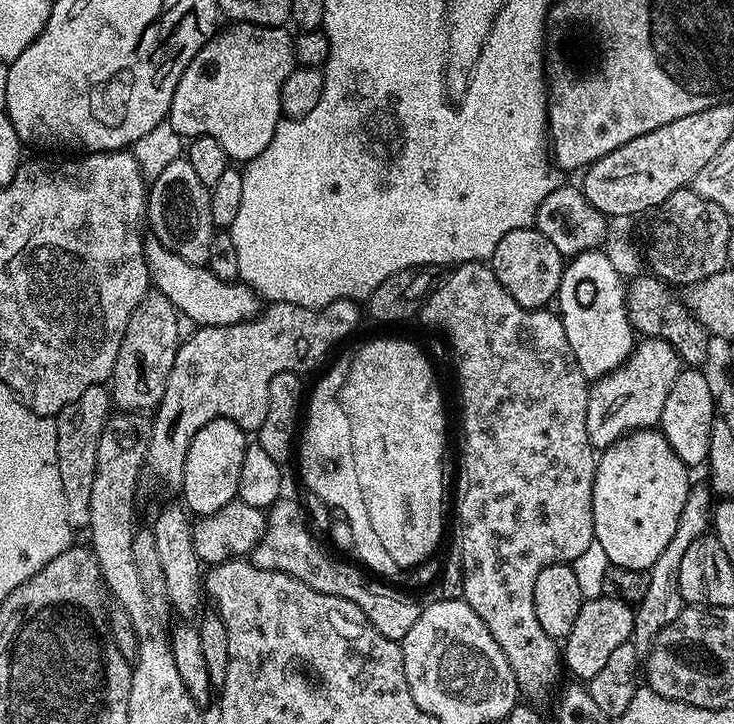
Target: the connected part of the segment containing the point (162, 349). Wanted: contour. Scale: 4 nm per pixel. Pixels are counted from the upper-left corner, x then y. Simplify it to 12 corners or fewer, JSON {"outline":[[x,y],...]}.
{"outline":[[170,298],[138,302],[110,377],[120,412],[164,397],[182,343]]}

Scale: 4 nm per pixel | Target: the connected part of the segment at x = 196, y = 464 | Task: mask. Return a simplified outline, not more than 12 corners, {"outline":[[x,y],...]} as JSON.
{"outline":[[230,418],[194,434],[183,503],[197,517],[237,499],[249,443]]}

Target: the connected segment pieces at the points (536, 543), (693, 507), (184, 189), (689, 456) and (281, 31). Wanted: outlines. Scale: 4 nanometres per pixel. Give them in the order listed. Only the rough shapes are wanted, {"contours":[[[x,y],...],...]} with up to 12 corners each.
{"contours":[[[457,264],[452,343],[464,595],[529,701],[534,614],[590,546],[590,381],[555,311]],[[689,487],[670,546],[648,569],[631,643],[644,654],[686,607],[682,554],[709,531],[714,493]],[[187,158],[148,188],[147,227],[186,262],[207,265],[210,189]],[[696,366],[674,378],[658,431],[689,466],[703,465],[716,415]],[[232,22],[198,50],[167,123],[258,158],[298,67],[284,26]]]}

